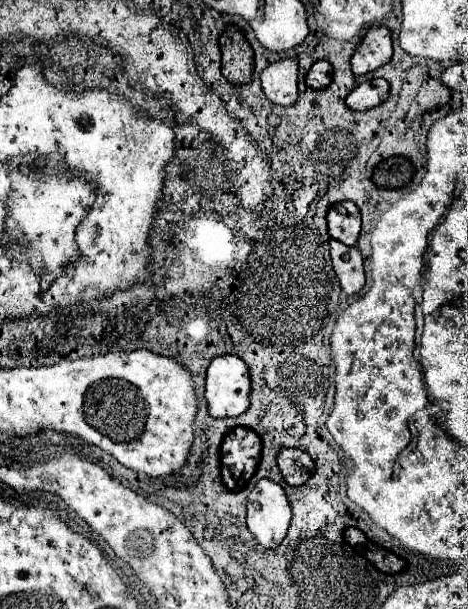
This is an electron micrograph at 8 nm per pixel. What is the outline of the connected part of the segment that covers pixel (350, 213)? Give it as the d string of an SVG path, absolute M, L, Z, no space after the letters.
M338 202L328 210L326 216L328 232L334 240L344 242L346 246L354 246L360 232L360 210L354 202Z

